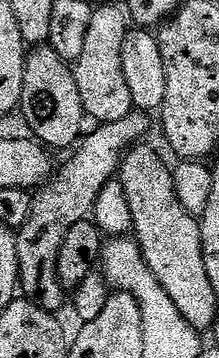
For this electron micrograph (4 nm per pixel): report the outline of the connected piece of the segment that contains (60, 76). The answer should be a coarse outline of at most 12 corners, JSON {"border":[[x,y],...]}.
{"border":[[27,53],[18,112],[49,149],[86,123],[69,61]]}

